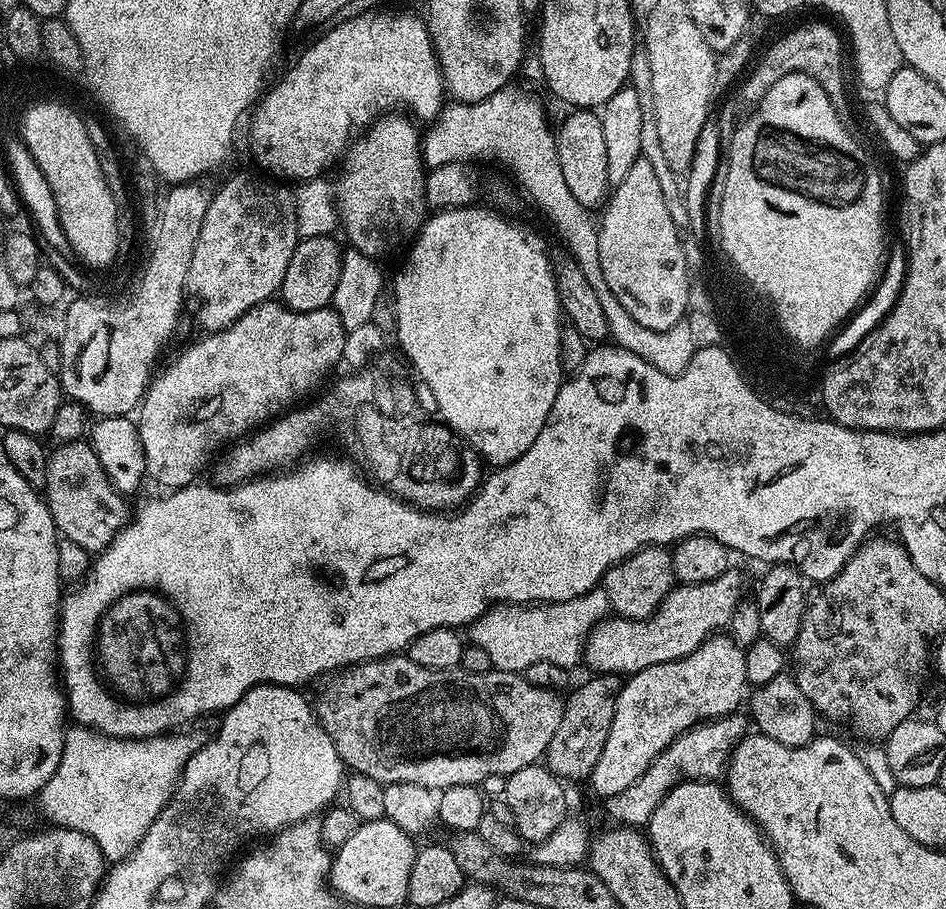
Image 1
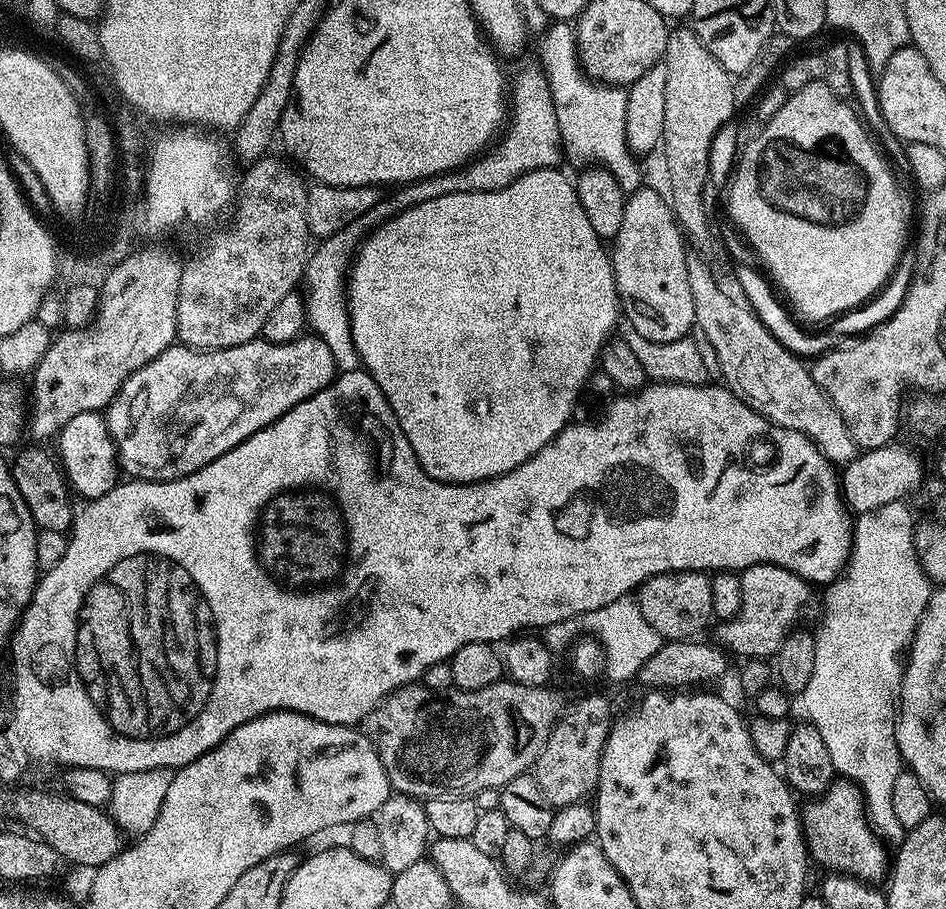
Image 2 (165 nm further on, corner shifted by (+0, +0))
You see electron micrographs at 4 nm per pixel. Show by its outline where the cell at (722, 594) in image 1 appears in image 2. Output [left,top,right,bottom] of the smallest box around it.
[715,564,809,658]

